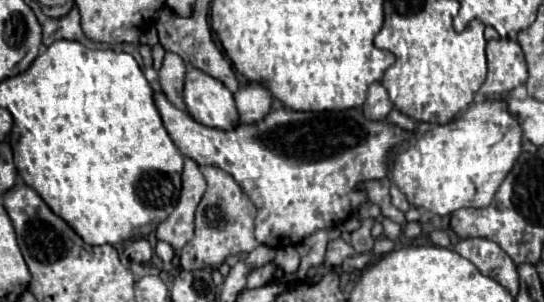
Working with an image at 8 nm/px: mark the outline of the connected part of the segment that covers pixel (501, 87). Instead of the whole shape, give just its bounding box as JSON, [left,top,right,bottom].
[479,38,527,96]

